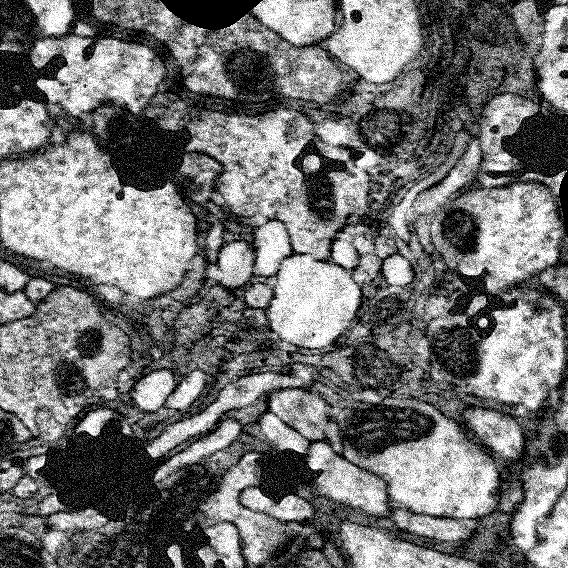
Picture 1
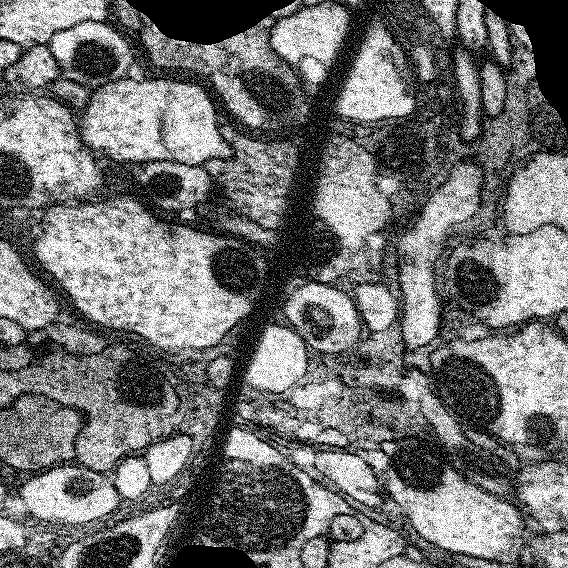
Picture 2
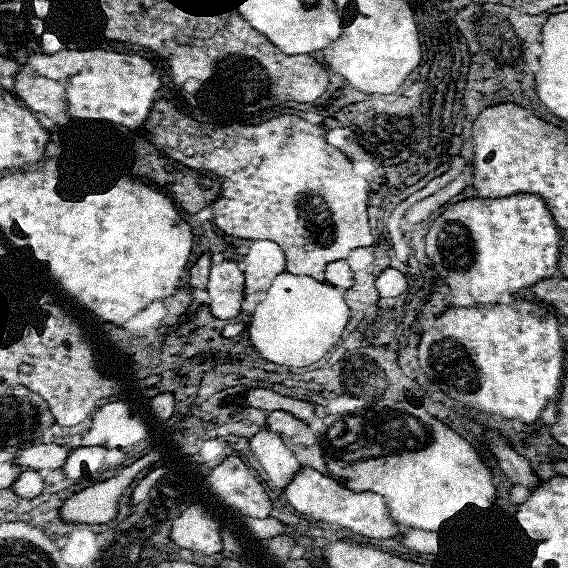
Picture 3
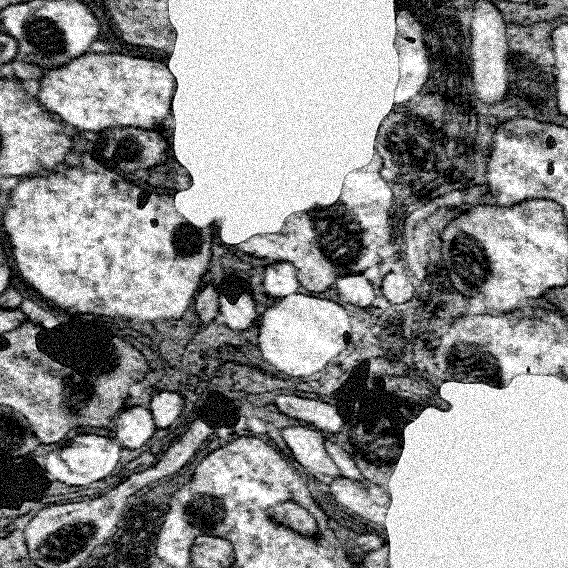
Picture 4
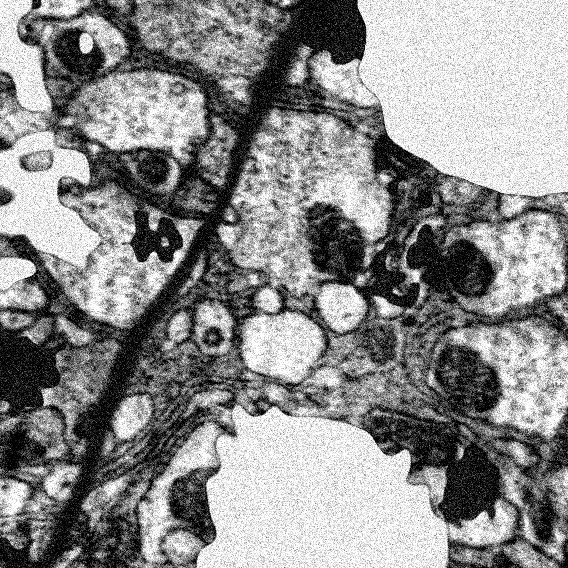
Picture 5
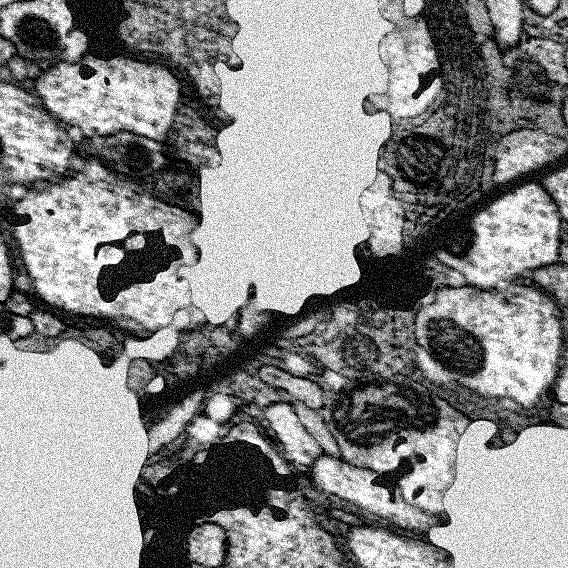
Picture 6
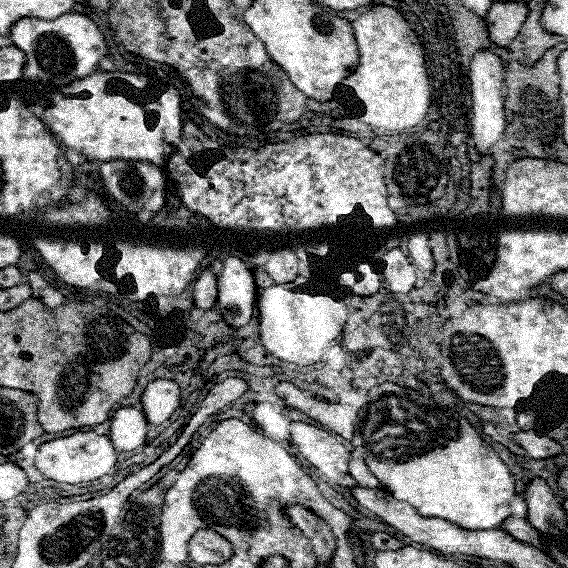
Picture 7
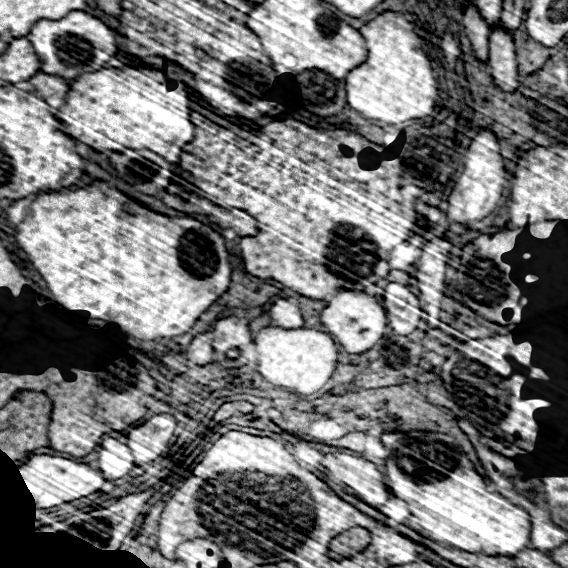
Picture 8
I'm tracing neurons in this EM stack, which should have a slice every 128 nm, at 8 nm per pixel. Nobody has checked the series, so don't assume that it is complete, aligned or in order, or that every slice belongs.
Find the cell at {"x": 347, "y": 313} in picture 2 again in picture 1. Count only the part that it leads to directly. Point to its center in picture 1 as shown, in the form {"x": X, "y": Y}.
{"x": 343, "y": 253}

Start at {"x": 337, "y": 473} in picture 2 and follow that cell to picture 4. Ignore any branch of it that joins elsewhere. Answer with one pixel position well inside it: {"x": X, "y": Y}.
{"x": 308, "y": 447}

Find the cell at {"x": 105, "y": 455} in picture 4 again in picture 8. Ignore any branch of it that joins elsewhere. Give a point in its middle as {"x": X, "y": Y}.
{"x": 45, "y": 481}

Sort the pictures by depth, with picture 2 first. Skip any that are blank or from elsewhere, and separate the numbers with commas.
2, 8, 5, 7, 4, 6, 3, 1

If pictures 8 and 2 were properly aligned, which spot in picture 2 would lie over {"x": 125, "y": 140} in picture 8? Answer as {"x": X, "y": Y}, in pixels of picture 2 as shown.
{"x": 143, "y": 147}

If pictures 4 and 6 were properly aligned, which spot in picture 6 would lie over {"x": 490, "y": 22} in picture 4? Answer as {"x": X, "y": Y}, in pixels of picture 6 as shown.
{"x": 505, "y": 43}

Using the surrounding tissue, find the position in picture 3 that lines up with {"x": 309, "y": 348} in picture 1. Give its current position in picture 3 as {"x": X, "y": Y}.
{"x": 297, "y": 357}

